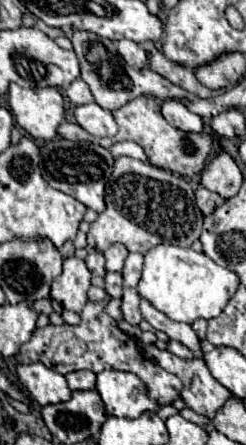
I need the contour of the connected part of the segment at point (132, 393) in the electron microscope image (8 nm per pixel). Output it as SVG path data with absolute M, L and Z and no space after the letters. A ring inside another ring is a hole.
M104 370L98 374L96 390L100 392L110 416L138 418L142 412L158 412L162 404L152 400L146 392L146 384L130 372Z

